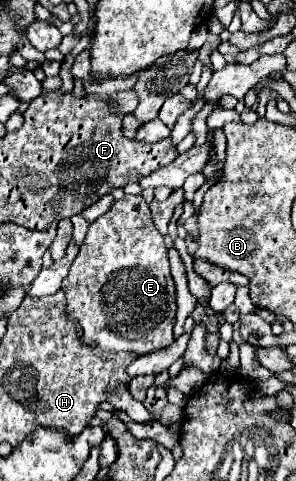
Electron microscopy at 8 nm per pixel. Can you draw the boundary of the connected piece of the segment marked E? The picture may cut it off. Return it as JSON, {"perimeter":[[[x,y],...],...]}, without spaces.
{"perimeter":[[[124,196],[122,200],[116,200],[110,212],[90,224],[76,264],[72,264],[62,288],[68,300],[68,316],[80,322],[84,330],[82,340],[86,344],[98,344],[96,354],[100,356],[108,350],[134,350],[138,354],[150,354],[174,342],[172,326],[176,320],[176,298],[174,280],[168,266],[168,248],[162,234],[154,226],[150,208],[142,196]]]}

